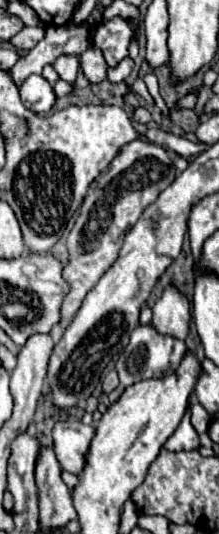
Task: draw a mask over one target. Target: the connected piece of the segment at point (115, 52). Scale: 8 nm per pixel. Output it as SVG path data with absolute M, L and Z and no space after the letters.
M117 16L117 18L105 20L97 26L93 44L97 48L101 48L107 64L111 68L115 68L123 58L127 58L127 48L129 48L131 38L133 38L133 30L131 30L129 22Z

